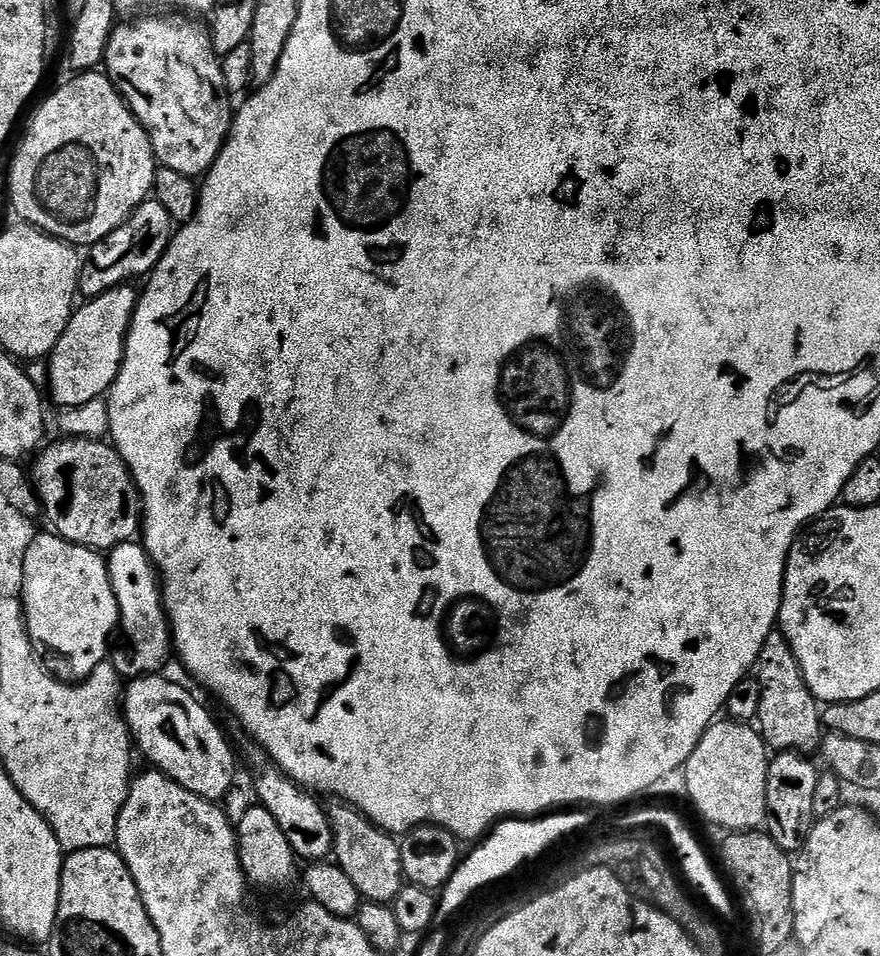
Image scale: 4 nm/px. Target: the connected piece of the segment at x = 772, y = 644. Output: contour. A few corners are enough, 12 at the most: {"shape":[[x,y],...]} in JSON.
{"shape":[[783,632],[756,659],[756,720],[777,753],[815,753],[822,708]]}

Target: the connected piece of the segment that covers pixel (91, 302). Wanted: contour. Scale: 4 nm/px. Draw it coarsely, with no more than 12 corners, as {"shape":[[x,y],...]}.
{"shape":[[120,285],[79,305],[48,358],[61,409],[103,397],[139,300]]}

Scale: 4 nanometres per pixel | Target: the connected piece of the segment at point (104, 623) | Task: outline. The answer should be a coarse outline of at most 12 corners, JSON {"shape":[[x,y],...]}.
{"shape":[[36,534],[28,636],[83,682],[109,659],[120,611],[97,549]]}

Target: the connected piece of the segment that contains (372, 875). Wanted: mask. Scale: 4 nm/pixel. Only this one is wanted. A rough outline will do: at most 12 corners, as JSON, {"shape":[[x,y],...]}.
{"shape":[[343,802],[327,809],[334,860],[370,904],[406,886],[395,835]]}

